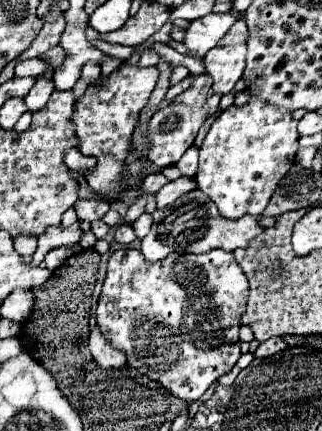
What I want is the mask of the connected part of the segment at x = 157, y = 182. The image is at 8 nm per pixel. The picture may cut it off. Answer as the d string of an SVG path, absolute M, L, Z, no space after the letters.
M147 175L139 187L139 193L157 193L163 185L167 183L167 179L163 175Z

